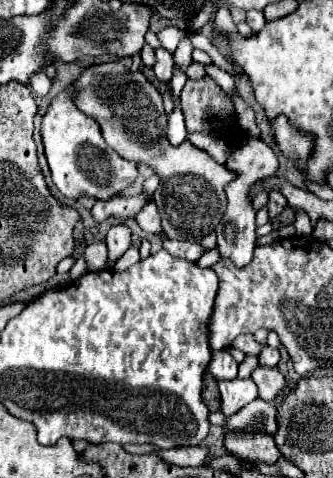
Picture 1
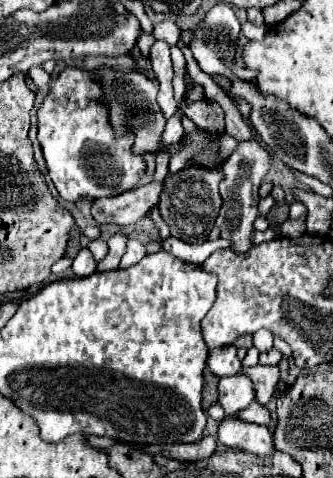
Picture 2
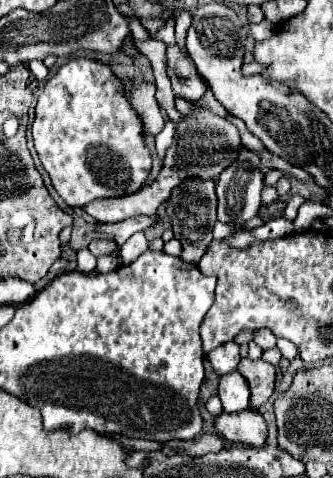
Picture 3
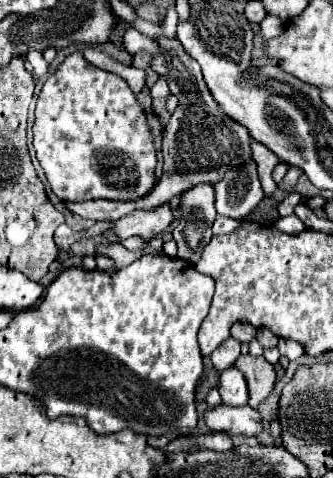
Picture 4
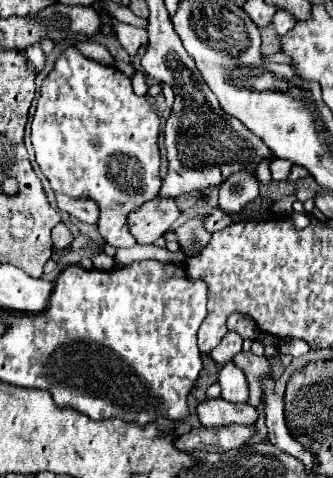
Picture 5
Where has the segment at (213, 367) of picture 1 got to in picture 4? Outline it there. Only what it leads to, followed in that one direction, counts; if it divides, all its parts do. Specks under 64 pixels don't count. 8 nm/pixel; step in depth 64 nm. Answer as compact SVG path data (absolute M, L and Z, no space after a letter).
M232 336L228 340L224 340L224 344L220 344L210 354L210 358L212 358L212 362L214 362L214 366L216 366L218 372L234 366L234 362L236 362L238 356L240 356L240 342L236 338L232 338Z

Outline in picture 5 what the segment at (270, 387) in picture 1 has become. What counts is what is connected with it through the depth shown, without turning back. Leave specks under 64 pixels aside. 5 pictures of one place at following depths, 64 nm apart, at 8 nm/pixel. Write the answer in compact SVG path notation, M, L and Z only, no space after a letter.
M238 352L232 360L248 378L248 384L250 384L250 398L248 398L248 404L252 404L254 408L260 406L262 402L262 384L260 384L260 378L262 376L268 376L270 374L270 364L268 364L268 358L264 356L254 356L252 352Z

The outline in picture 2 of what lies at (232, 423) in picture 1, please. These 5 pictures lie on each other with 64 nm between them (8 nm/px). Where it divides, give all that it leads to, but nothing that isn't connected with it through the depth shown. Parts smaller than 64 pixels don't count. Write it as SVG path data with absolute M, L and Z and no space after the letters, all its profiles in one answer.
M252 402L246 410L242 410L240 414L238 414L242 420L248 420L248 422L256 422L256 424L270 424L270 412L264 408L264 406L260 406L258 402Z

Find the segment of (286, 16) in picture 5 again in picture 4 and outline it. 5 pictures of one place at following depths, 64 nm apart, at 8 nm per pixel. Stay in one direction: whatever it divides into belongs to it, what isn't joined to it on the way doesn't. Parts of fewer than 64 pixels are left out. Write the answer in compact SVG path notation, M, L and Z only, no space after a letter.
M266 16L266 20L260 24L260 28L262 28L262 36L266 38L266 40L270 40L270 38L274 38L274 36L280 36L280 32L284 32L284 28L286 28L286 22L284 20L280 20L278 16Z

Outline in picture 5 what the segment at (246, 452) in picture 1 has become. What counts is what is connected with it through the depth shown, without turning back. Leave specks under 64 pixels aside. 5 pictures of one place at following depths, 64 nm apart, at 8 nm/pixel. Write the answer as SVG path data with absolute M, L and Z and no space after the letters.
M206 398L196 406L202 426L228 426L228 424L254 424L258 412L250 404L230 404L222 398Z

